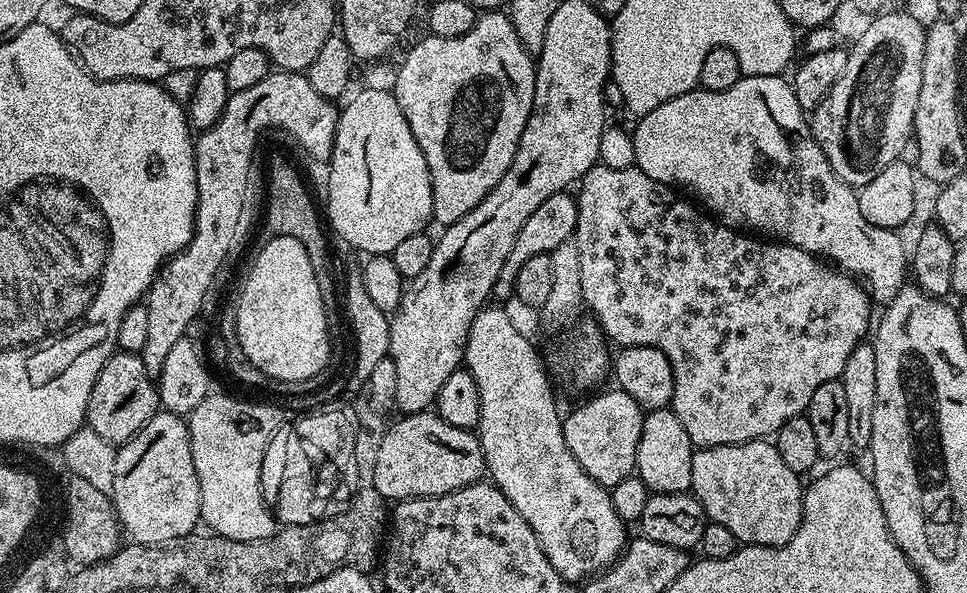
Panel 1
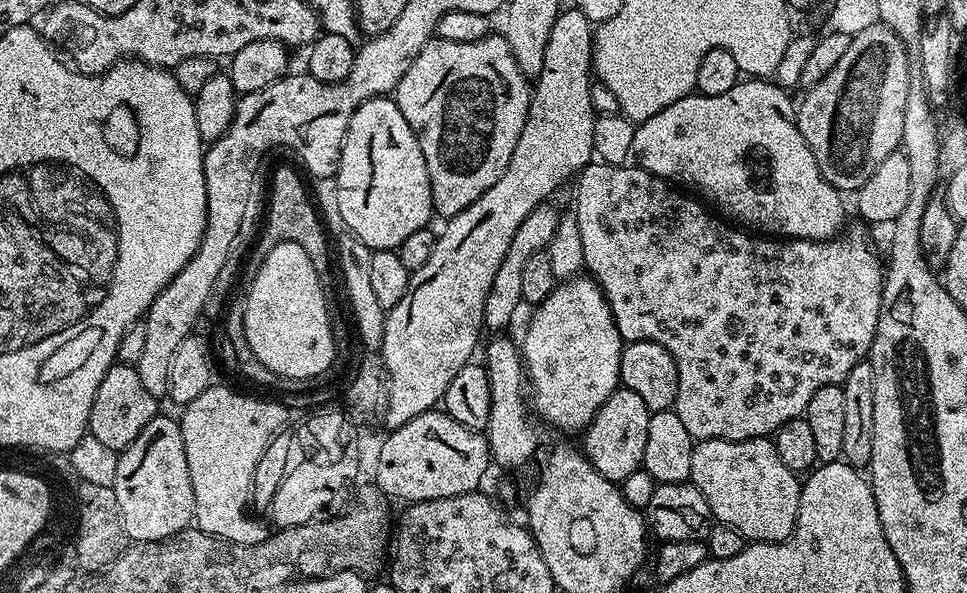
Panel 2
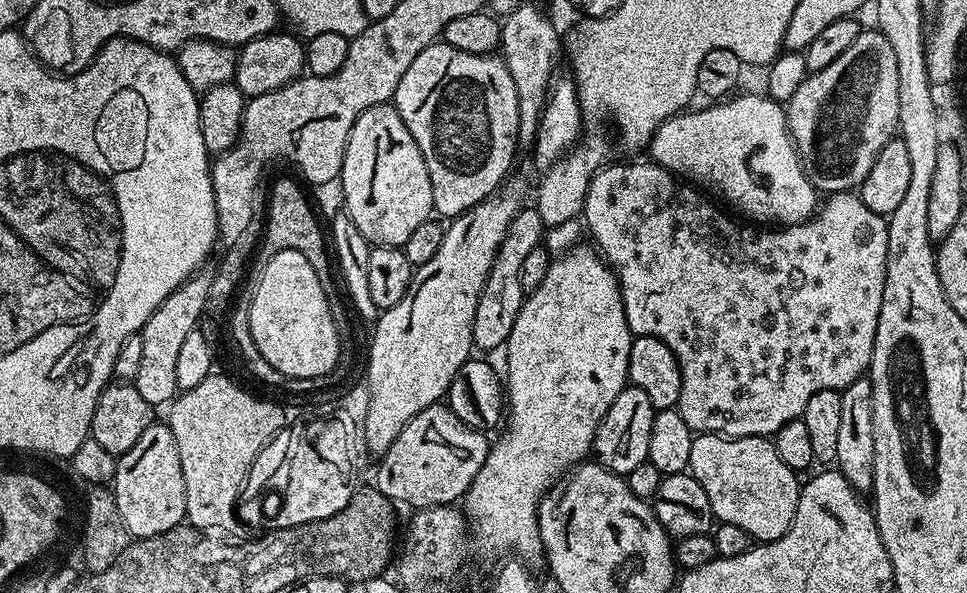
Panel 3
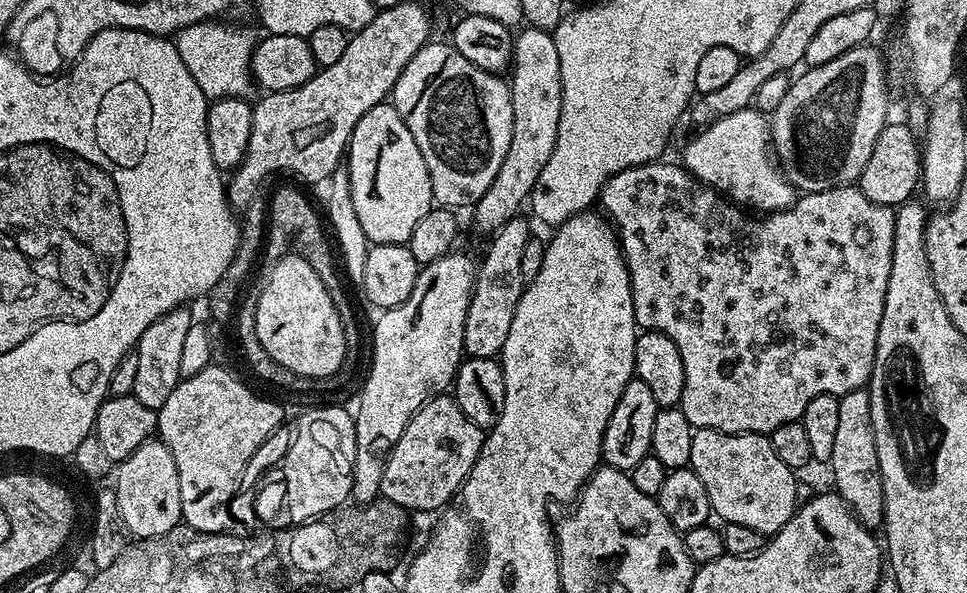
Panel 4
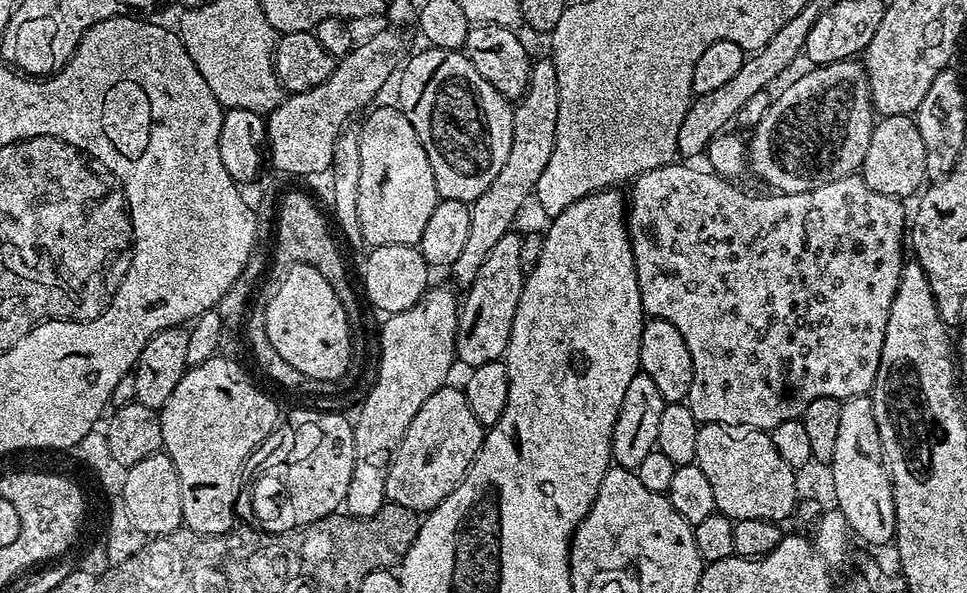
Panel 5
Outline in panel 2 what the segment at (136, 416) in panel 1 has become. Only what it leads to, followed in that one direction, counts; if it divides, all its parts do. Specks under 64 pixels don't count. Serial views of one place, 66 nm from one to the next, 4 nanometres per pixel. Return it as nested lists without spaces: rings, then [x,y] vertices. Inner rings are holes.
[[[113,362],[94,394],[94,406],[88,419],[88,432],[94,438],[98,438],[98,442],[110,446],[110,450],[119,454],[130,446],[130,442],[134,442],[134,438],[138,438],[138,434],[142,434],[146,422],[158,415],[156,404],[158,397],[150,394],[146,386],[142,386],[142,378],[138,378],[133,365]]]

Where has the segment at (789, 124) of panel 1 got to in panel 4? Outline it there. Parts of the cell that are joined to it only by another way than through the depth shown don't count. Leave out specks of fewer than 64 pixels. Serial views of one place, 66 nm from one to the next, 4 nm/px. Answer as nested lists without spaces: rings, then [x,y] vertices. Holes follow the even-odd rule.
[[[749,106],[701,127],[684,148],[683,167],[708,187],[716,189],[737,206],[760,214],[781,212],[797,199],[797,189],[780,171],[770,143],[770,124],[765,113]]]

